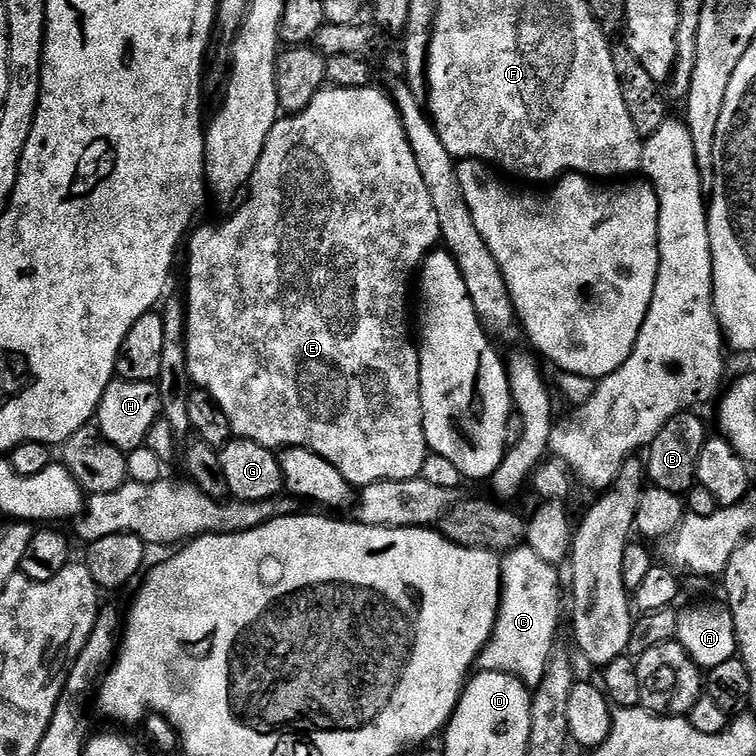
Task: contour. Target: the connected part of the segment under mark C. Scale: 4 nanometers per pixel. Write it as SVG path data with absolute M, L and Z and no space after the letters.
M527 546L513 548L503 557L500 565L500 610L491 638L480 651L475 667L481 672L508 672L516 676L529 690L534 690L546 674L546 666L554 655L552 647L556 644L556 635L560 632L560 594L561 581L557 565L538 558L534 550Z

